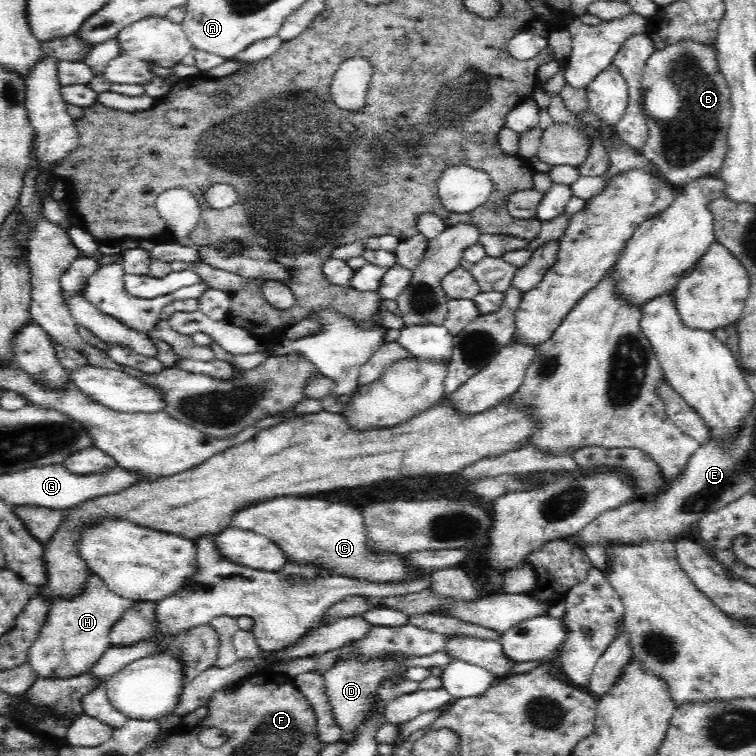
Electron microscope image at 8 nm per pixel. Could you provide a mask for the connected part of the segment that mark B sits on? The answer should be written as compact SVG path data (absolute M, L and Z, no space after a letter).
M681 41L662 51L656 50L646 61L641 86L644 89L643 108L648 119L648 140L642 148L643 155L652 161L666 180L676 188L682 188L704 174L718 172L728 152L727 134L733 109L731 91L720 71L715 46Z

